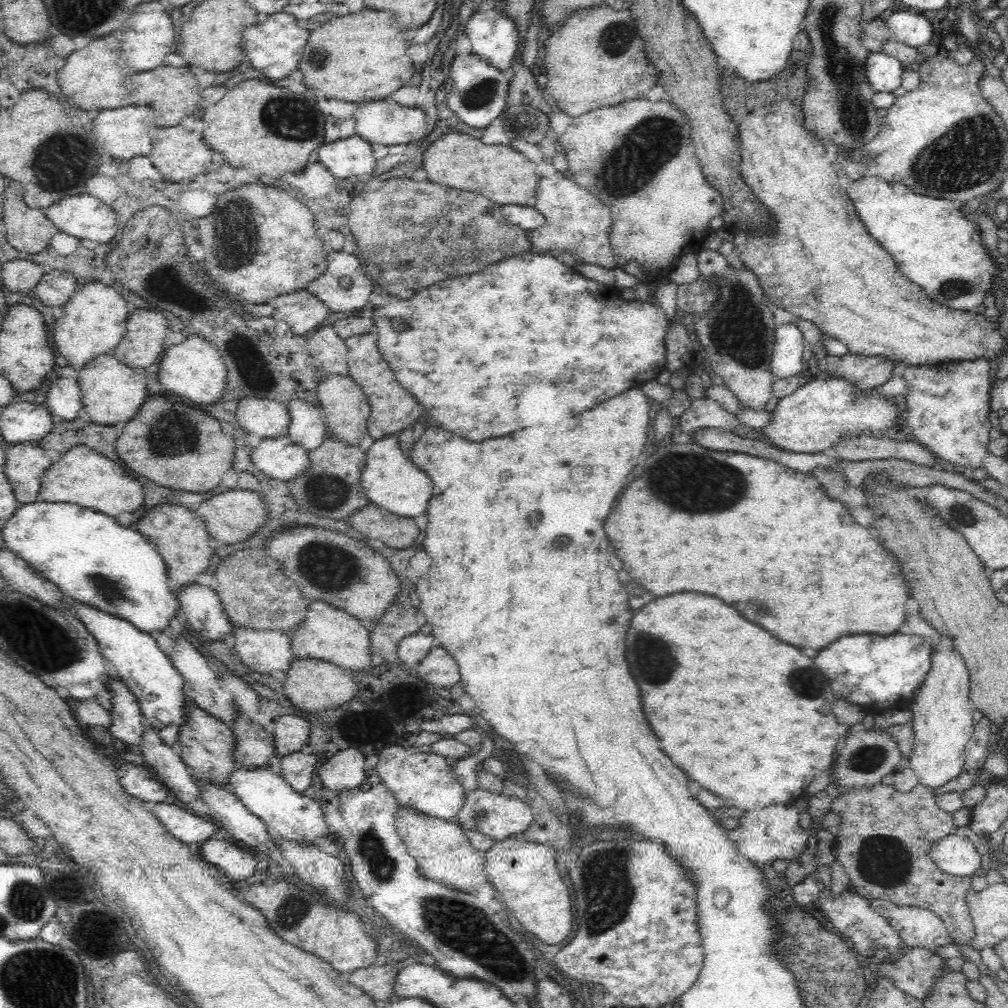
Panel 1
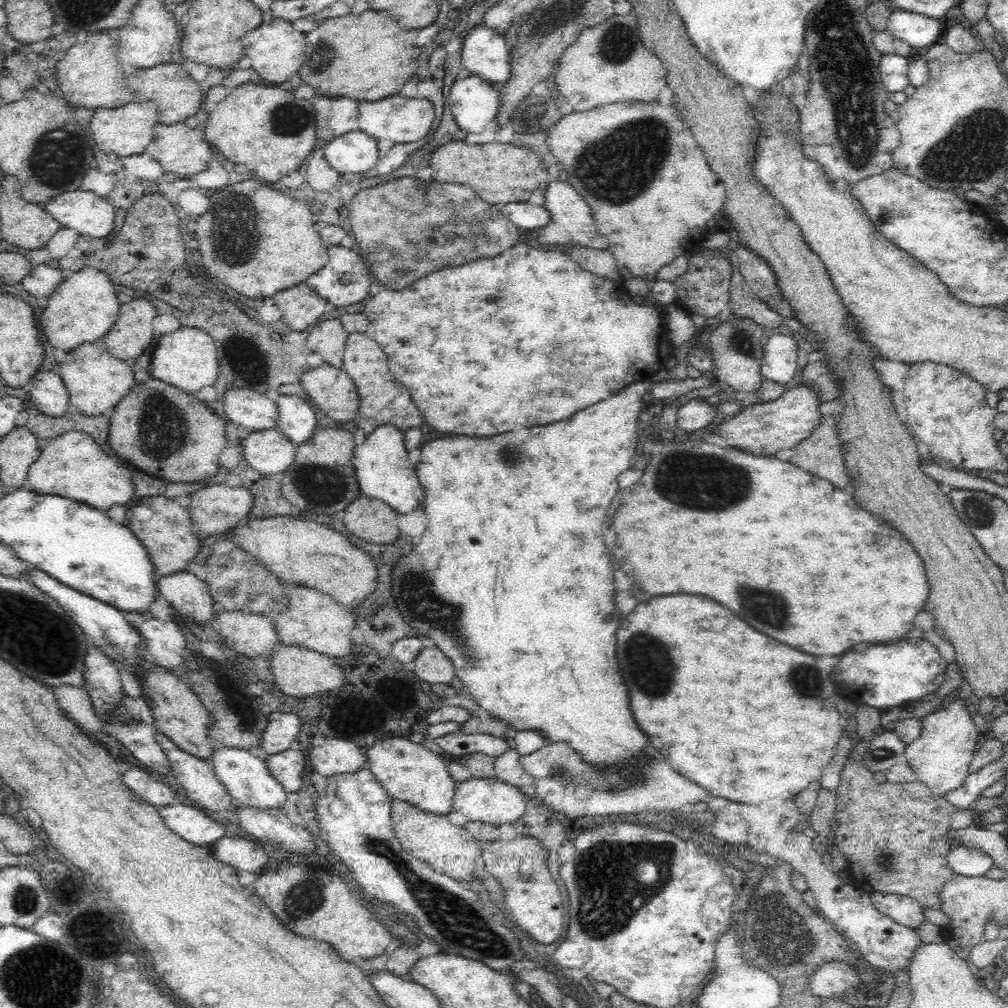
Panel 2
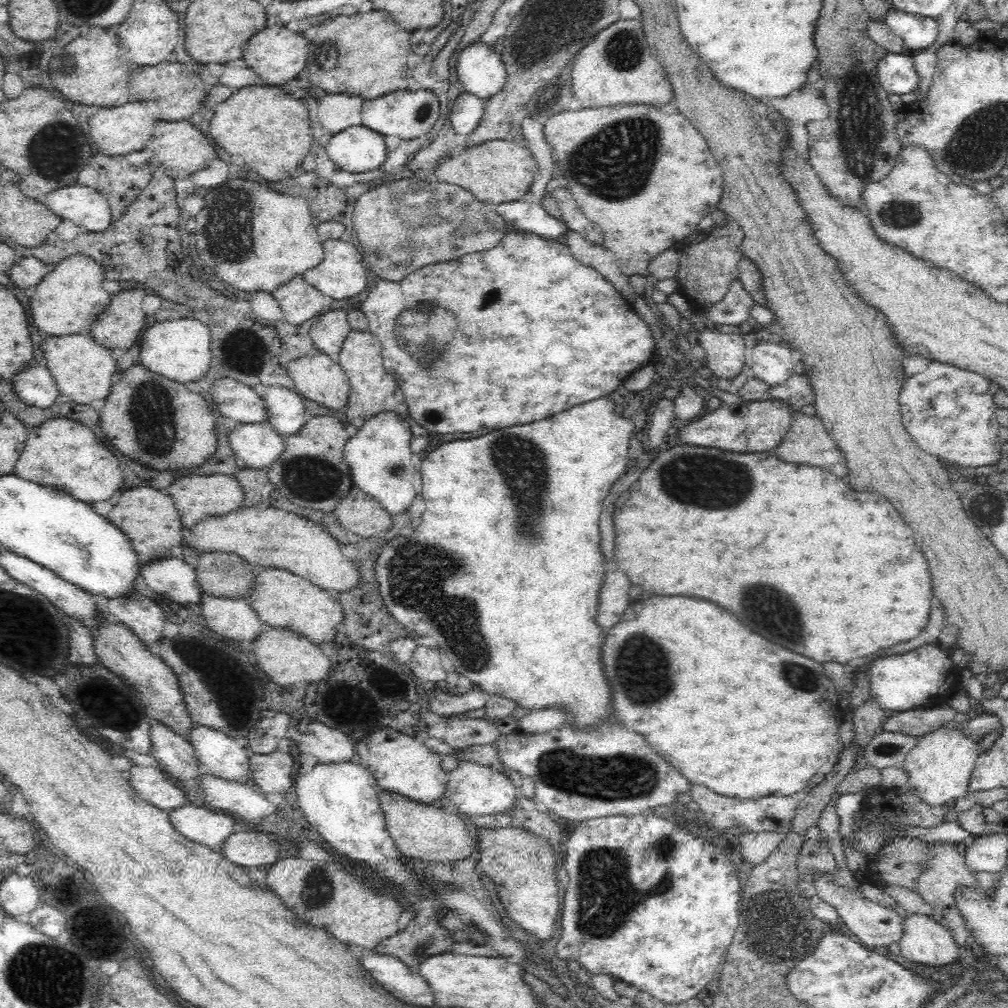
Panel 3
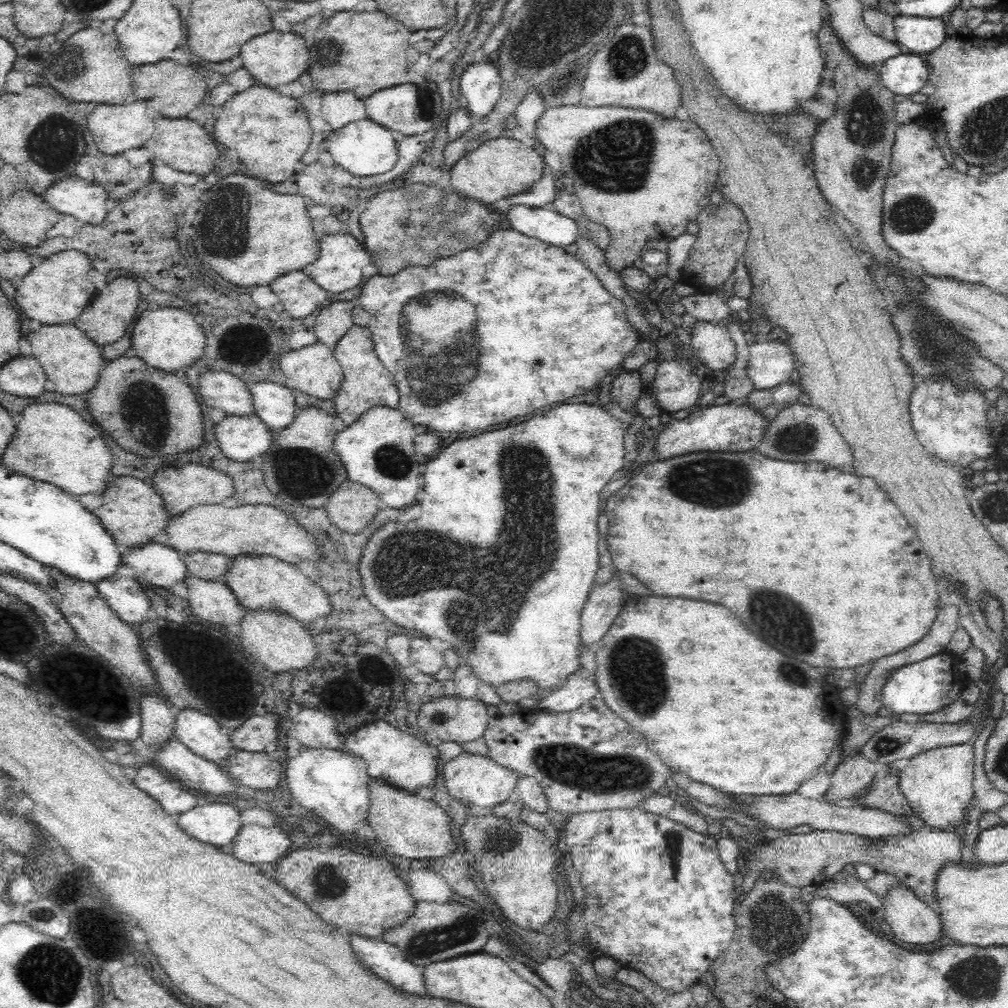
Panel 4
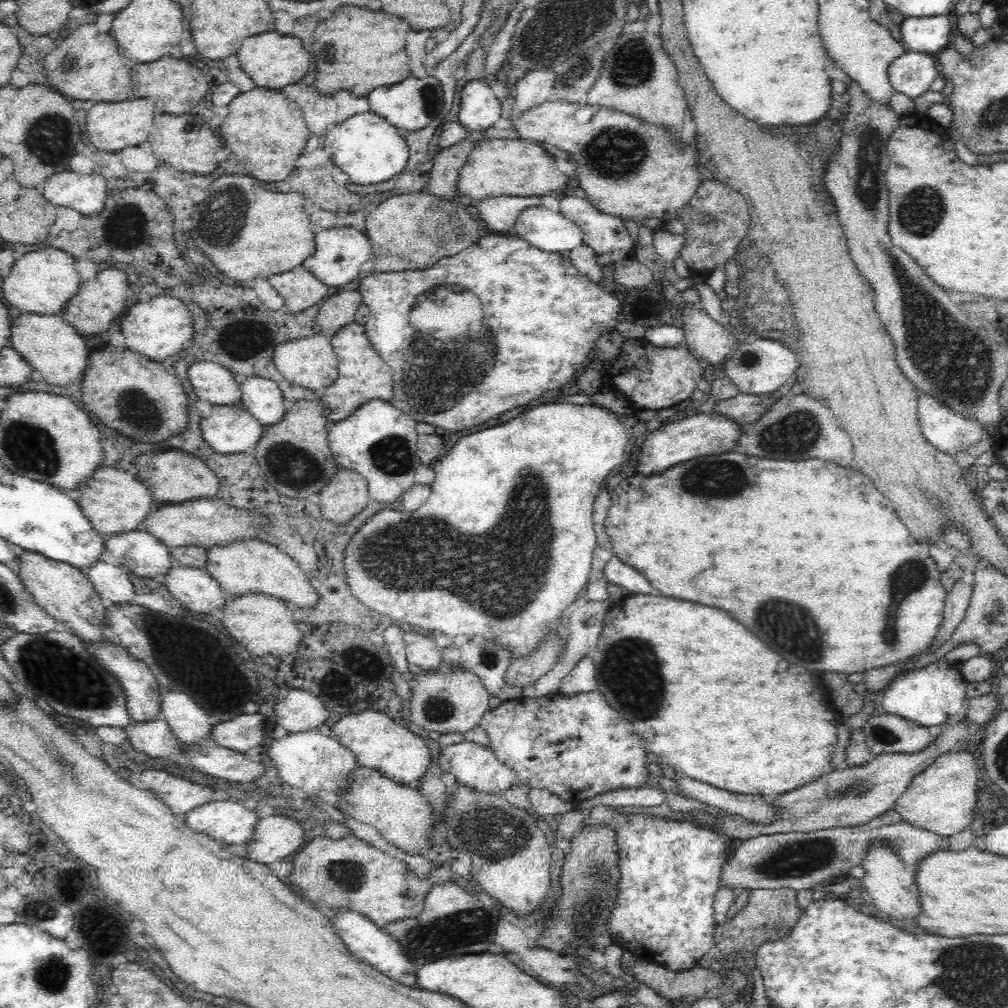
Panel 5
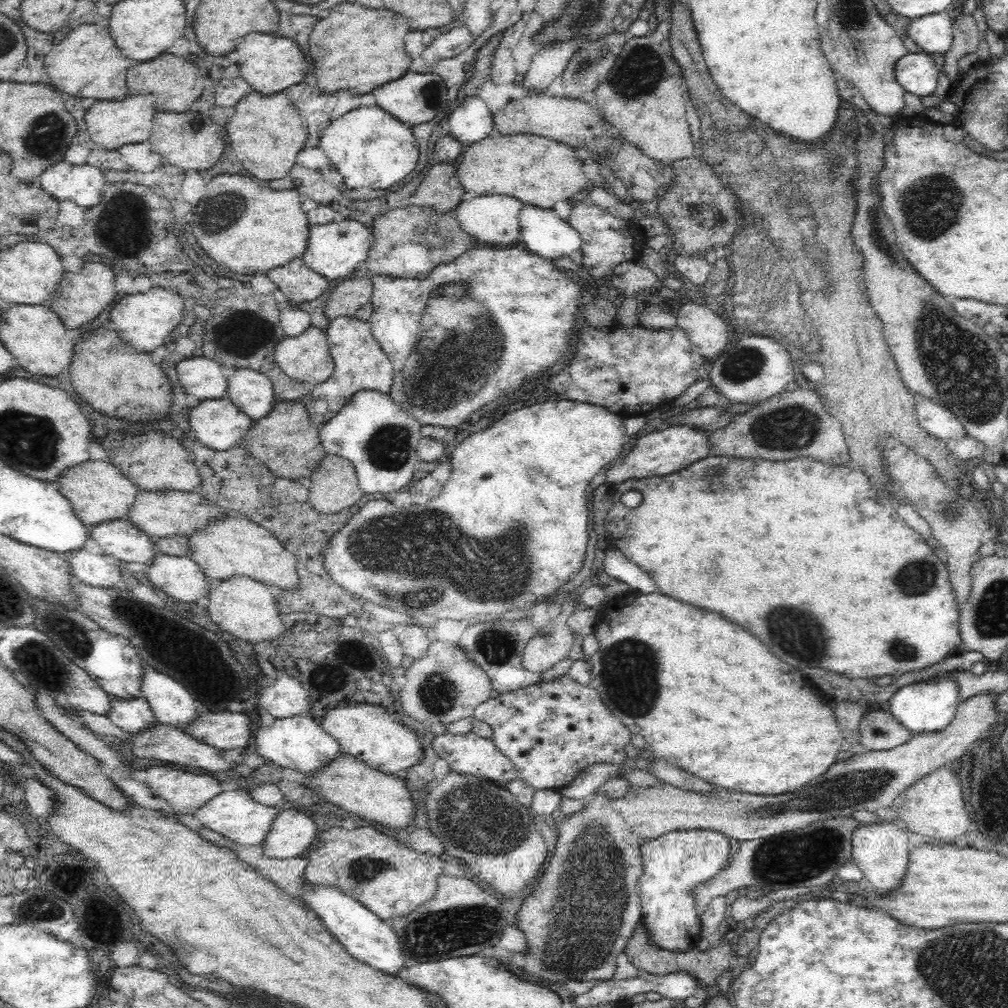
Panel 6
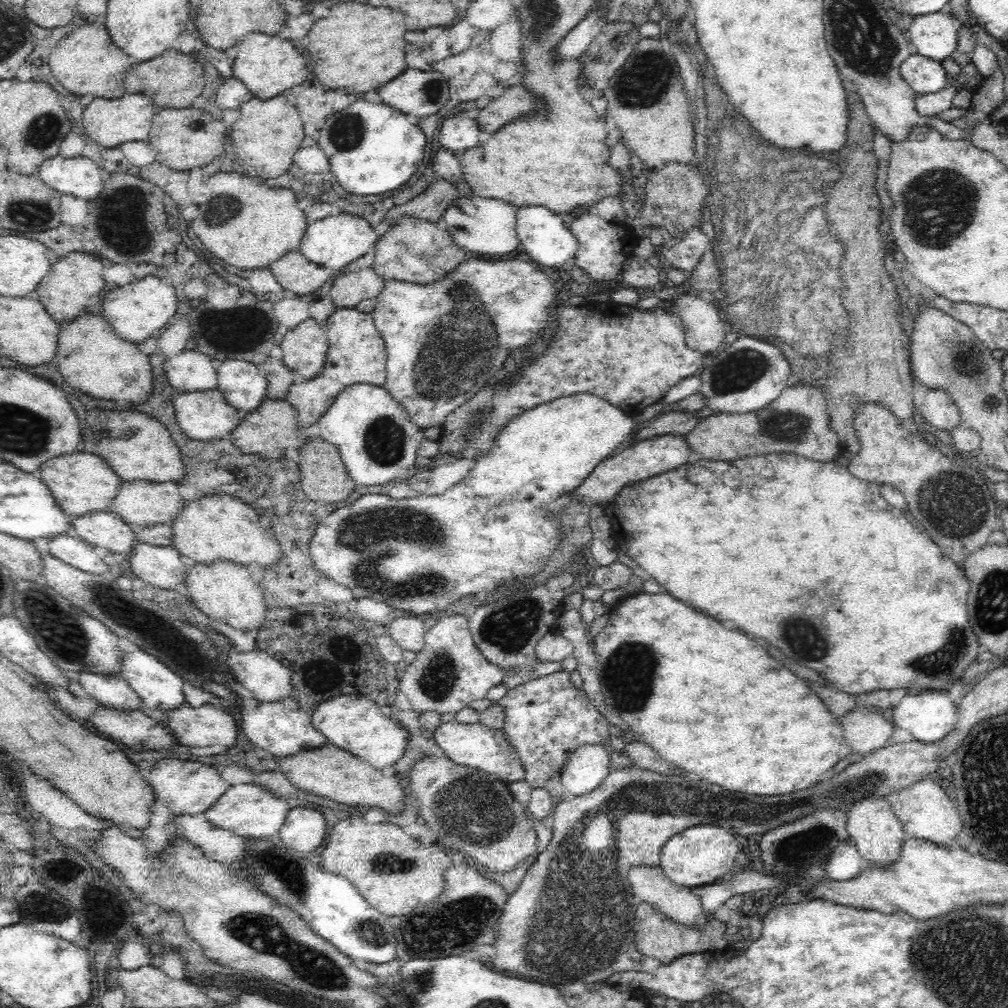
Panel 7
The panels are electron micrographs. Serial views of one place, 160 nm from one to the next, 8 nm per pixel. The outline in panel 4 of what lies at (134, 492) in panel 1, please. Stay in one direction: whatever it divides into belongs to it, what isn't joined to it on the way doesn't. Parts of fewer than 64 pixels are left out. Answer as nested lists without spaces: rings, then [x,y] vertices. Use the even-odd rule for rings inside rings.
[[[43,400],[24,408],[18,416],[15,416],[15,422],[17,431],[6,447],[2,459],[3,465],[11,472],[54,484],[63,492],[74,496],[94,494],[100,497],[106,491],[112,478],[113,456],[96,425],[88,424],[83,416],[68,406],[46,403]]]

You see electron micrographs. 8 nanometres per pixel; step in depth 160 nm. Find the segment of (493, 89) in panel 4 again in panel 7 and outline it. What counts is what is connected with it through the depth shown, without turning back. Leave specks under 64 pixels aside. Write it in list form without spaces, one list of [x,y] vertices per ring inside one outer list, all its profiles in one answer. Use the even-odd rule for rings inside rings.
[[[463,111],[448,117],[441,128],[441,146],[451,150],[458,158],[462,152],[478,146],[484,137],[477,119],[468,117]]]

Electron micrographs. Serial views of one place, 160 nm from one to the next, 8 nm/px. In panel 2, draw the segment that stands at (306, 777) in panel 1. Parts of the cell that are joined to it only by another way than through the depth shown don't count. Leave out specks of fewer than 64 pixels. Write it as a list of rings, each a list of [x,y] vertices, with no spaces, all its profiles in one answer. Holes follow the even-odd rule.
[[[283,750],[270,755],[266,760],[270,774],[282,784],[286,792],[296,792],[302,786],[302,773],[306,767],[305,753],[302,750]]]

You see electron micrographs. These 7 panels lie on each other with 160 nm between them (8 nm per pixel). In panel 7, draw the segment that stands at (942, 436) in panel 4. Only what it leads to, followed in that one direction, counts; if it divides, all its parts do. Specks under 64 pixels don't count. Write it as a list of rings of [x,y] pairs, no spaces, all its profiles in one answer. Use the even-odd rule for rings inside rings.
[[[938,389],[930,390],[926,394],[918,412],[928,424],[938,430],[951,432],[952,429],[961,426],[959,408],[950,399],[950,396],[946,395],[946,392]]]

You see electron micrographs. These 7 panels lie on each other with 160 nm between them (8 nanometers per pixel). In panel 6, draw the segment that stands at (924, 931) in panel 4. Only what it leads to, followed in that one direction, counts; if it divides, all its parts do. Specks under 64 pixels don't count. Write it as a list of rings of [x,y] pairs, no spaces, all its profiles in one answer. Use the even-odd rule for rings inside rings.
[[[897,822],[860,825],[852,835],[853,861],[862,871],[862,876],[873,888],[873,894],[889,897],[898,887],[901,887],[904,875],[907,873],[909,852],[914,840],[899,828]]]

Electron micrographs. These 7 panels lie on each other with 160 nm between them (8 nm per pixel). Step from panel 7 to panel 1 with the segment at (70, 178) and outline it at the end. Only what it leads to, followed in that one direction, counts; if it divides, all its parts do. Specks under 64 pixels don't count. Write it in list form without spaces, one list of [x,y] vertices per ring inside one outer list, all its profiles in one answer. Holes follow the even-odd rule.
[[[88,193],[66,196],[48,207],[46,216],[62,232],[80,240],[108,244],[116,234],[116,212]]]

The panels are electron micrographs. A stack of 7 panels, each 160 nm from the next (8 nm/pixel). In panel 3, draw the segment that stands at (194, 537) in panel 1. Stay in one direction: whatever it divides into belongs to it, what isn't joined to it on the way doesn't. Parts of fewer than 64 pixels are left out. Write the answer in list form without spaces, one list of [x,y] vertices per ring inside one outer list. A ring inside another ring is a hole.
[[[142,486],[123,491],[118,505],[113,508],[107,518],[118,525],[138,555],[142,565],[153,563],[172,556],[175,547],[185,547],[185,540],[182,533],[184,526],[181,516],[176,509],[176,504],[171,496],[162,494],[154,488]]]

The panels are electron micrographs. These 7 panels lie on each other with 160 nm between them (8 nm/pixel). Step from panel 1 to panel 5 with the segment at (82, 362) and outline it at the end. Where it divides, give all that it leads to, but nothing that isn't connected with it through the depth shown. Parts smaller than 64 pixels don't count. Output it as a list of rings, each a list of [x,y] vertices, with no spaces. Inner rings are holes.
[[[55,248],[26,253],[16,260],[10,269],[10,276],[3,280],[1,288],[4,298],[21,313],[40,316],[61,314],[65,304],[77,294],[83,284],[80,273],[74,267],[76,260],[69,252]]]

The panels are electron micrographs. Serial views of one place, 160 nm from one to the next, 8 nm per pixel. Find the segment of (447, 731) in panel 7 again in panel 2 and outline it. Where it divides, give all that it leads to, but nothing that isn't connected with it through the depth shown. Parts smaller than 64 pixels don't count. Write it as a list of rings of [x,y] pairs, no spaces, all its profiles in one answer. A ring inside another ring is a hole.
[[[473,776],[466,782],[457,782],[452,810],[466,816],[468,822],[478,821],[484,824],[514,824],[526,814],[527,801],[519,787],[509,785],[498,779],[476,779]]]

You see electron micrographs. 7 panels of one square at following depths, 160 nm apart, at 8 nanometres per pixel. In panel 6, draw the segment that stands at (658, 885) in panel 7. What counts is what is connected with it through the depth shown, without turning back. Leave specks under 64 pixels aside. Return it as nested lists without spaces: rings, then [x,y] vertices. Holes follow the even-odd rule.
[[[838,817],[821,820],[785,835],[736,843],[726,868],[693,890],[697,913],[701,915],[713,898],[734,890],[743,892],[748,888],[770,890],[776,886],[792,888],[829,883],[837,876],[841,864],[853,860],[852,835],[860,825],[854,818]]]

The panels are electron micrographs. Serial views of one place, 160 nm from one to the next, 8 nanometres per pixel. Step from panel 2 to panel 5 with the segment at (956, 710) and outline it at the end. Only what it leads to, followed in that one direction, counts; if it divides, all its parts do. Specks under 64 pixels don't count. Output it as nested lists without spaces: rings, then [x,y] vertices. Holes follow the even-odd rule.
[[[958,748],[932,760],[918,772],[895,802],[903,821],[940,836],[952,836],[972,823],[976,803],[978,769],[973,752]]]

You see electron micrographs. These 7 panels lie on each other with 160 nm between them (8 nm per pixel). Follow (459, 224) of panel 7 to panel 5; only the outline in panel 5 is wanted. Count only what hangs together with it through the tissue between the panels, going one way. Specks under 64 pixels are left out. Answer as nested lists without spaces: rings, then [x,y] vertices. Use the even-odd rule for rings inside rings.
[[[497,196],[476,202],[478,216],[492,233],[509,234],[514,220],[525,208],[542,205],[543,196]]]

